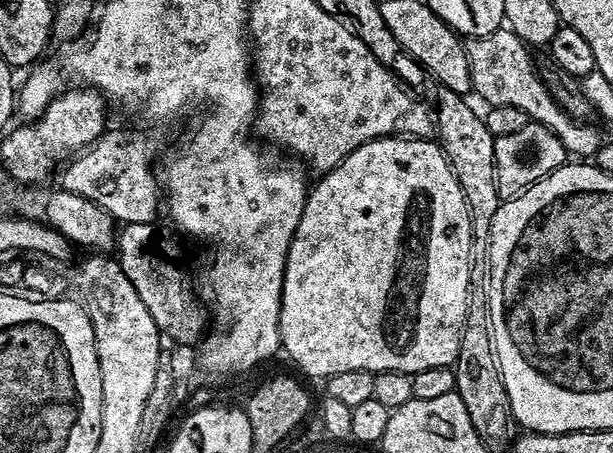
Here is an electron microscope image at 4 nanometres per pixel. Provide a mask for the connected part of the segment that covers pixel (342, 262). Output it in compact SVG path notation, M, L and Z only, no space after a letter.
M376 138L355 148L355 152L348 154L336 168L316 180L317 187L314 185L305 199L303 216L299 216L299 228L295 228L291 248L287 252L279 318L284 353L289 353L290 360L303 373L318 380L335 376L335 372L394 370L415 375L440 366L452 367L461 347L465 315L469 313L469 257L473 247L473 229L469 206L459 188L459 180L440 145L424 138Z

